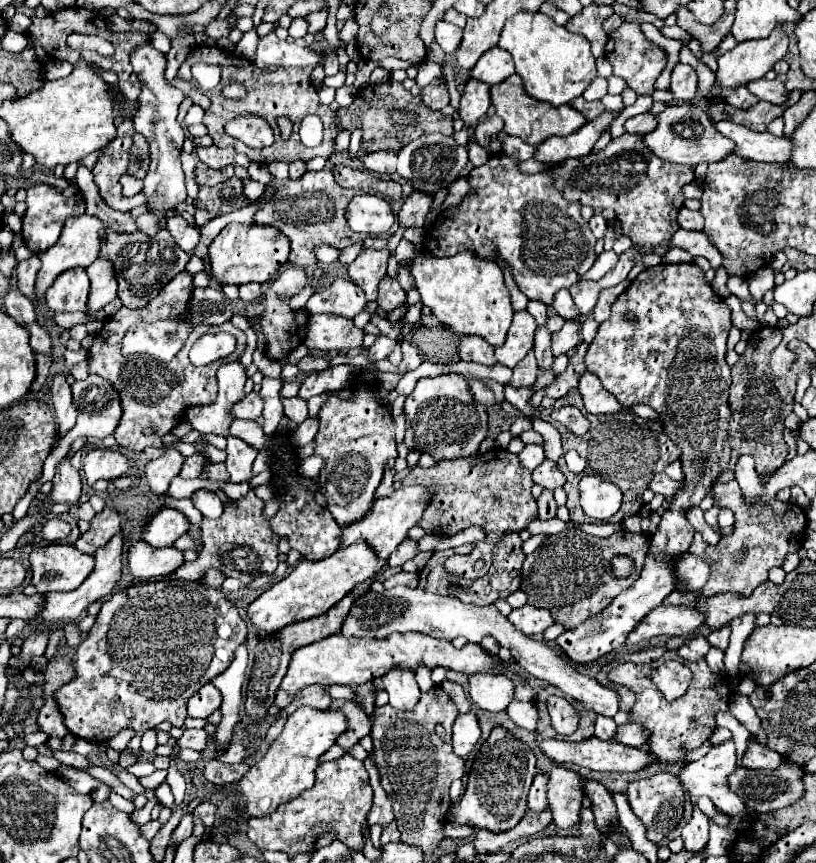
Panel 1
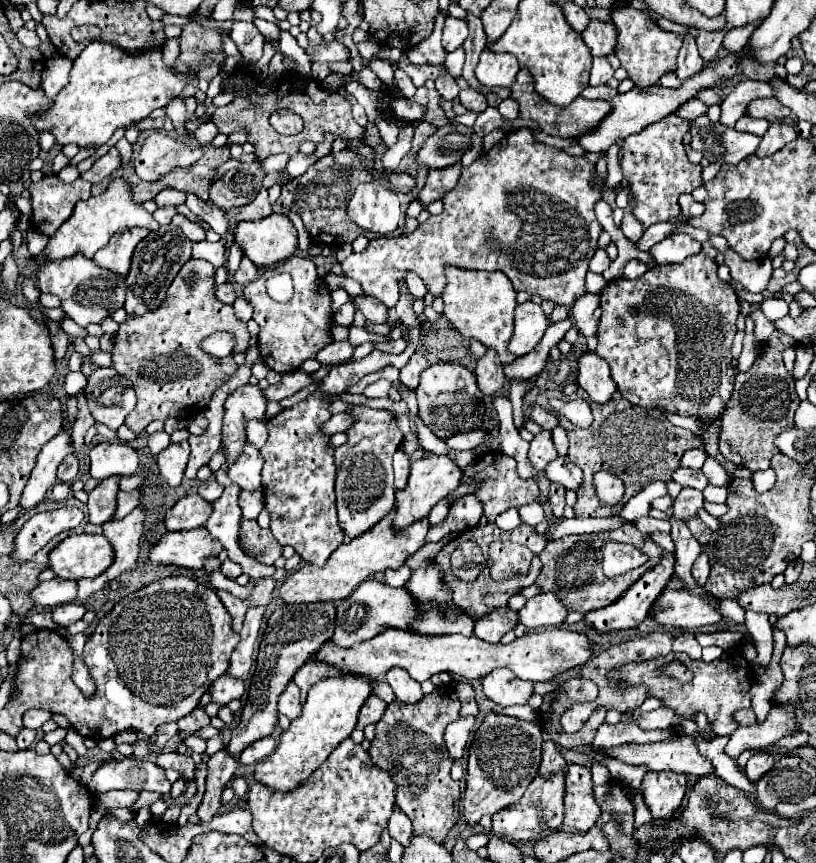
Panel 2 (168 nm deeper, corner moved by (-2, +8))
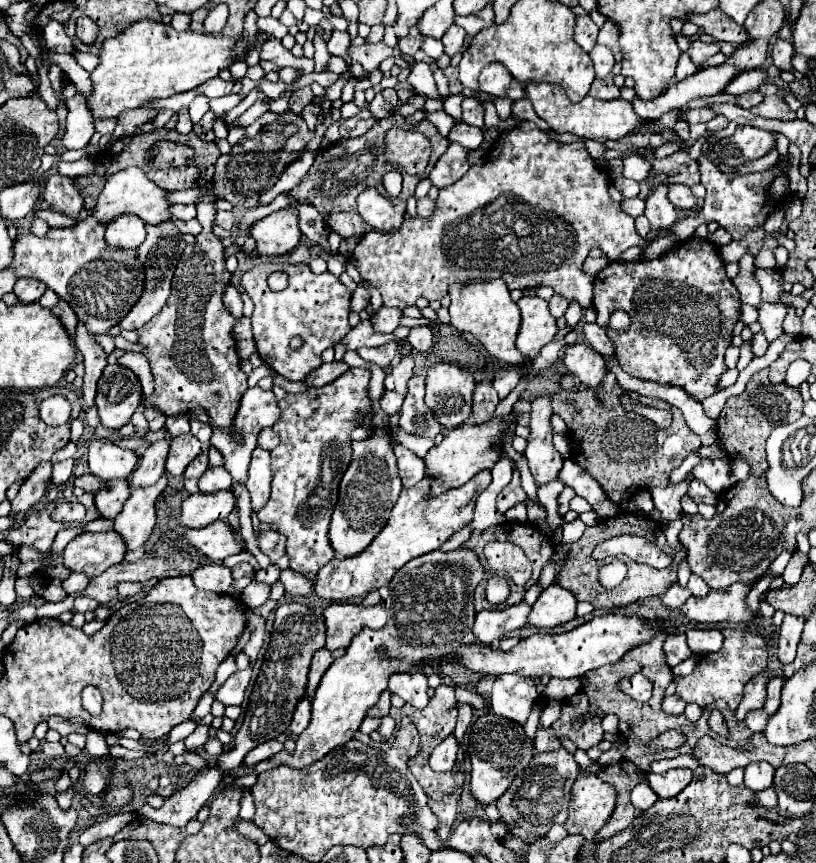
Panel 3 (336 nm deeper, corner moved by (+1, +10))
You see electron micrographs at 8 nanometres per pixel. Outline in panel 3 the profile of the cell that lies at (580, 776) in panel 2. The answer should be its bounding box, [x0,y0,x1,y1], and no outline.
[564,774,616,844]

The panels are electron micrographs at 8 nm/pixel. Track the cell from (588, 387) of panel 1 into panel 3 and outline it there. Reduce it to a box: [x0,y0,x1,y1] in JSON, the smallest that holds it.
[562,344,606,388]

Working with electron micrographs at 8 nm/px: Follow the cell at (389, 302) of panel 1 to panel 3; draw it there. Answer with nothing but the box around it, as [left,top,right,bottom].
[408,328,432,352]

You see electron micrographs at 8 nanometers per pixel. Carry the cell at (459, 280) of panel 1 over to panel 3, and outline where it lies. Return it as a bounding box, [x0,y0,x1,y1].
[450,280,524,364]

